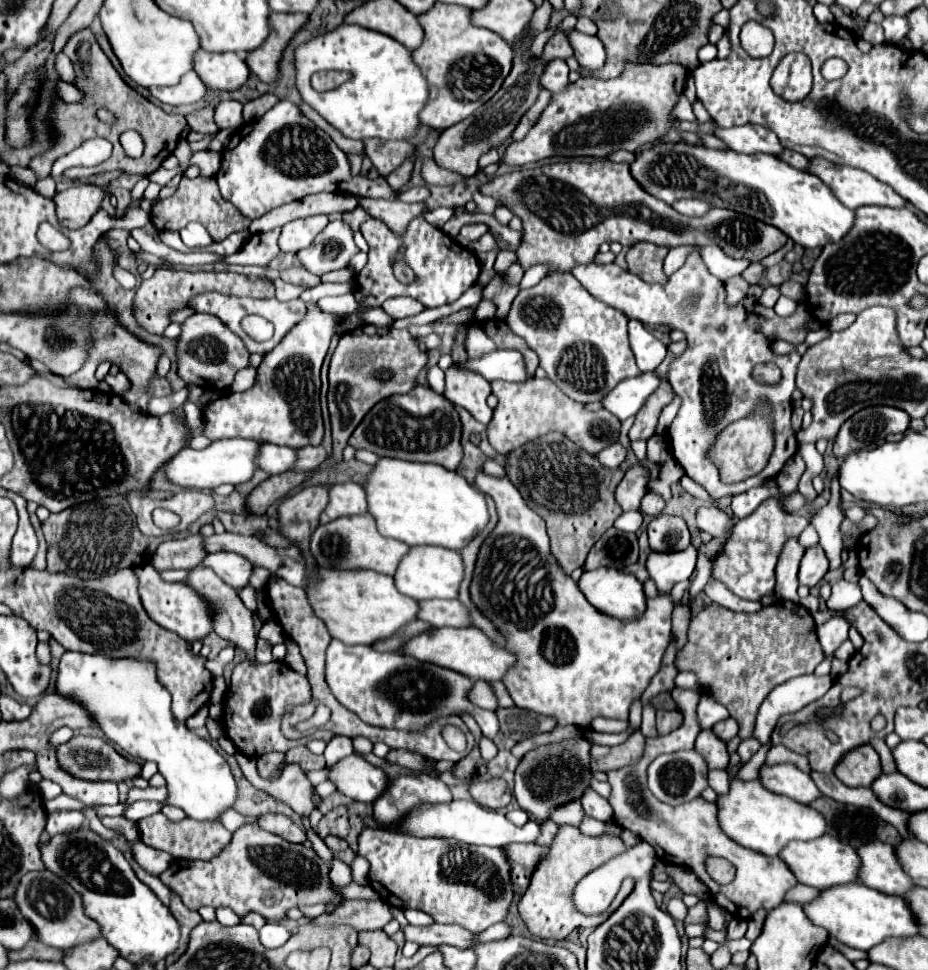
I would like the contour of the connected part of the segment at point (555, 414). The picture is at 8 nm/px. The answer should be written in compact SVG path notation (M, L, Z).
M531 378L529 384L513 384L505 380L493 380L491 392L497 396L497 408L493 410L493 418L487 426L487 438L499 454L509 454L513 448L545 436L549 432L565 432L569 440L573 440L585 452L599 454L603 448L611 446L619 438L621 422L605 410L587 412L581 402L569 400L549 378Z

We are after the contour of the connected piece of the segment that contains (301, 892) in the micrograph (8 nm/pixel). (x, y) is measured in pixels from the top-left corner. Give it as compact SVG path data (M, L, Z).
M243 824L233 832L233 838L229 846L225 846L217 856L213 856L209 862L201 860L173 859L167 872L161 874L161 880L181 896L183 904L189 910L199 910L201 906L229 906L233 912L243 918L249 912L257 912L267 920L279 920L285 916L289 908L297 906L311 906L319 902L335 902L339 904L343 898L335 894L329 884L329 864L317 858L317 854L311 848L305 848L301 844L291 844L267 830L257 828L257 824Z

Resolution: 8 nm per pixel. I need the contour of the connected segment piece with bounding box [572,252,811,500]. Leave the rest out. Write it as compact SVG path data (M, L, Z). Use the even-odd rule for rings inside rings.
M692 252L685 264L669 276L665 284L649 284L641 278L621 270L617 264L581 264L572 270L572 274L583 284L583 288L599 298L601 302L621 310L625 316L633 320L641 320L643 324L663 324L669 330L681 330L687 340L685 354L677 356L669 364L669 382L677 394L681 394L681 408L667 430L671 438L673 456L685 474L703 486L711 498L735 496L753 486L763 486L767 480L775 478L785 462L797 452L789 448L789 440L793 438L791 430L791 394L795 390L795 368L801 360L797 352L789 352L785 356L777 356L773 352L773 342L783 340L793 346L805 342L807 324L811 320L805 304L797 304L797 310L781 318L773 308L765 308L753 298L743 298L737 306L729 306L725 302L725 287L722 281L713 276L704 264L699 253ZM699 292L699 300L691 302ZM719 326L725 326L721 332ZM759 362L773 362L783 370L783 378L777 386L765 386L751 378L751 370ZM767 402L771 406L773 418L773 438L775 448L771 452L769 464L757 474L745 480L745 484L721 484L717 476L717 468L705 460L705 452L711 448L717 432L729 426L739 418L747 418L755 412L755 408Z

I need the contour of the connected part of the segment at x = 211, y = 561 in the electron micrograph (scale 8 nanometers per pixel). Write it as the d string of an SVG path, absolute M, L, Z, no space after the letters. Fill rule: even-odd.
M235 552L209 554L203 560L203 564L213 568L217 572L217 576L221 576L235 590L243 590L245 586L249 586L249 578L253 574L253 564L249 564L249 560L245 560L243 556L237 556Z

